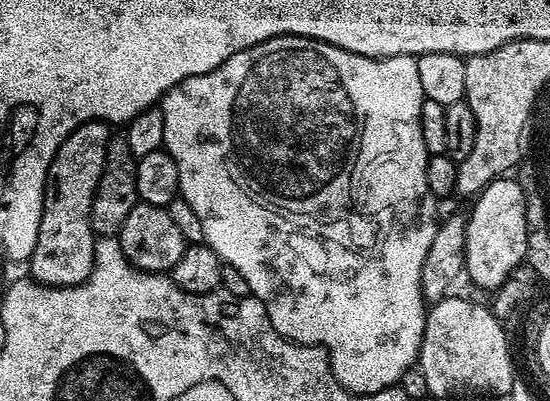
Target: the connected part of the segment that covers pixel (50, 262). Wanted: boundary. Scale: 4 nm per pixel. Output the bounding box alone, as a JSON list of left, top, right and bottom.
[27,120,111,288]

